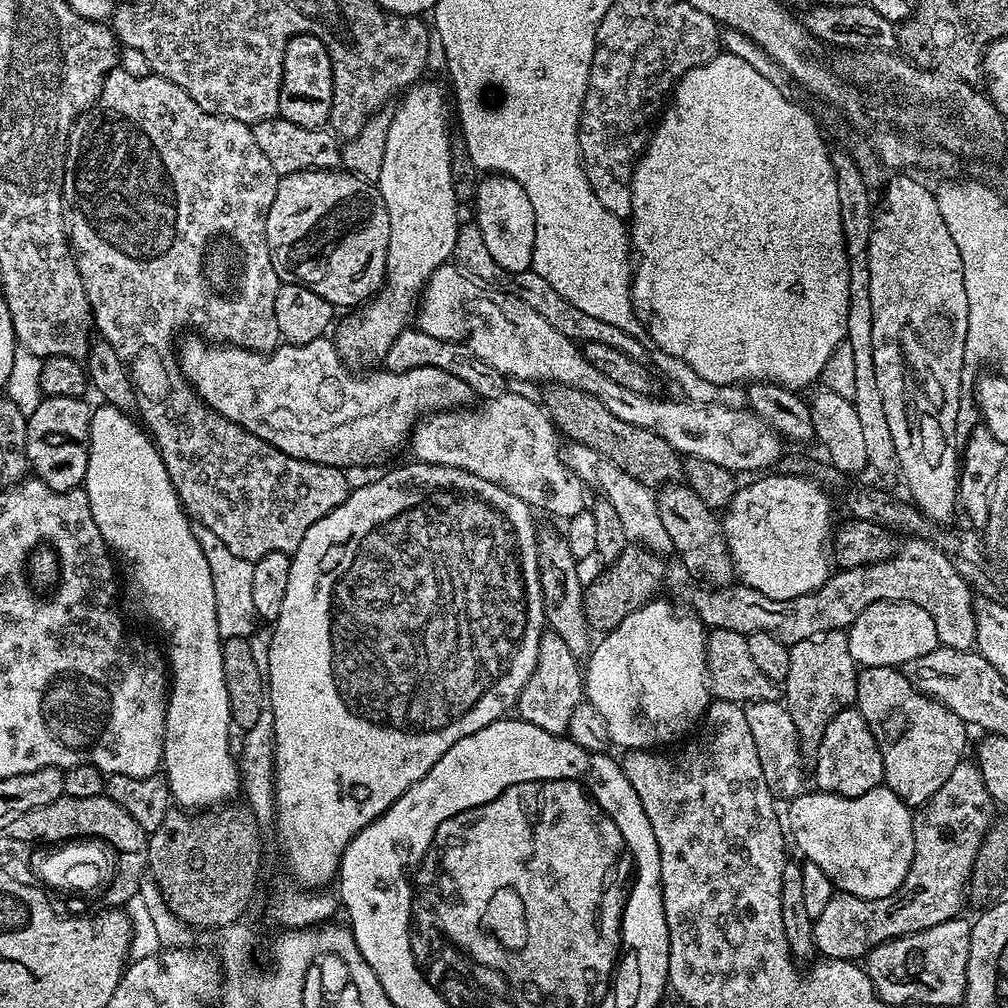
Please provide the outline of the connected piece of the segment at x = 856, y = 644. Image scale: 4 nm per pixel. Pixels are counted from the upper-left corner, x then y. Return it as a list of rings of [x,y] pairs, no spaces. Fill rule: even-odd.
[[[883,600],[866,606],[866,610],[858,614],[856,621],[846,631],[850,642],[850,658],[854,658],[860,668],[895,668],[941,647],[934,618],[930,618],[922,606],[899,600]]]

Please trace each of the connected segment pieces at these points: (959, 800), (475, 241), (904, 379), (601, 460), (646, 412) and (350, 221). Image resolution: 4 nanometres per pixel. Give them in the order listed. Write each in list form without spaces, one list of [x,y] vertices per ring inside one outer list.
[[[968,758],[961,760],[935,794],[915,809],[914,858],[902,886],[894,894],[877,900],[863,900],[845,892],[834,894],[826,902],[826,910],[812,921],[816,952],[830,960],[856,962],[888,940],[953,919],[972,879],[974,858],[994,823],[992,808],[994,801],[986,790],[979,764]]]
[[[475,222],[461,223],[452,250],[451,263],[456,265],[457,270],[463,276],[473,280],[475,284],[483,284],[488,290],[497,288],[498,291],[513,296],[518,303],[533,308],[531,311],[535,315],[546,318],[546,322],[550,322],[550,326],[554,326],[554,330],[558,330],[558,334],[570,338],[573,342],[590,340],[602,342],[606,346],[612,346],[614,350],[622,350],[622,354],[635,360],[641,362],[648,360],[648,349],[642,346],[642,342],[638,342],[638,338],[626,334],[626,330],[618,330],[618,326],[610,326],[610,322],[601,322],[598,318],[585,314],[583,310],[578,310],[578,306],[570,306],[570,302],[566,302],[566,298],[562,298],[562,294],[558,294],[558,290],[554,290],[548,285],[546,278],[542,278],[537,272],[502,270],[502,266],[498,266],[494,262],[494,258],[490,258],[490,250],[486,250],[486,242],[482,242],[482,230]]]
[[[896,174],[888,184],[880,204],[878,200],[878,211],[872,221],[872,233],[869,244],[869,270],[870,270],[870,301],[873,307],[873,348],[874,348],[874,378],[878,378],[878,391],[882,393],[882,406],[886,409],[886,423],[890,425],[890,438],[894,438],[894,450],[896,451],[896,468],[904,475],[904,484],[908,487],[911,503],[920,509],[921,514],[932,522],[937,520],[948,520],[955,512],[958,512],[958,440],[956,444],[956,423],[960,420],[960,384],[964,380],[964,347],[966,346],[966,330],[968,329],[968,303],[966,302],[966,278],[962,270],[962,254],[958,254],[958,246],[954,246],[954,238],[950,238],[950,230],[946,230],[946,222],[942,219],[942,213],[938,211],[936,193],[930,187],[927,188],[920,180],[915,180],[912,174]]]
[[[573,440],[561,443],[560,461],[589,489],[597,488],[599,495],[614,506],[614,514],[622,521],[622,530],[629,542],[635,542],[641,548],[648,548],[654,553],[664,554],[669,551],[666,526],[662,526],[662,518],[658,518],[658,508],[653,489],[647,488],[642,482],[630,478],[626,470],[618,470],[610,458],[598,454],[598,450],[590,450],[590,446],[579,444]]]
[[[585,357],[581,360],[566,360],[564,384],[598,398],[598,402],[602,402],[602,406],[606,406],[606,410],[610,410],[614,418],[622,418],[622,422],[630,422],[630,426],[638,426],[642,430],[658,434],[658,438],[667,442],[681,457],[702,458],[734,474],[756,471],[759,473],[761,470],[771,469],[768,467],[781,459],[781,437],[747,407],[694,404],[684,398],[656,400],[655,395],[634,394],[634,390],[626,390],[626,386],[617,386],[615,382],[610,382],[610,378],[606,378],[606,374],[594,370],[594,366],[590,366]]]
[[[311,168],[305,172],[295,172],[289,176],[280,177],[280,185],[274,194],[274,202],[270,202],[270,210],[266,214],[264,233],[276,277],[285,284],[301,284],[314,290],[314,294],[318,294],[318,298],[326,298],[326,302],[330,302],[337,309],[352,310],[355,309],[352,308],[355,304],[363,305],[385,283],[388,267],[388,243],[390,242],[390,214],[384,205],[384,199],[380,196],[379,187],[373,186],[369,181],[363,180],[361,176],[347,170]]]

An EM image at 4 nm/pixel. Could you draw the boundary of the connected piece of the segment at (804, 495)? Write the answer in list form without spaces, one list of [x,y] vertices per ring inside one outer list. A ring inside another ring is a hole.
[[[772,474],[761,475],[756,478],[761,480],[745,488],[744,485],[737,487],[734,498],[722,516],[724,541],[728,544],[728,554],[739,583],[745,588],[758,590],[758,594],[766,594],[766,598],[789,600],[810,594],[828,581],[828,552],[830,556],[830,541],[834,536],[832,504],[823,492],[824,488],[807,475],[768,475]]]

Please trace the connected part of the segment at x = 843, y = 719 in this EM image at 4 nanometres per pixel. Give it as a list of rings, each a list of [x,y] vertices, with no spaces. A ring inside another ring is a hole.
[[[853,706],[834,714],[826,734],[822,734],[822,746],[818,746],[814,757],[816,763],[815,787],[833,796],[861,796],[871,788],[884,784],[884,767],[878,750],[878,742],[859,708]]]

